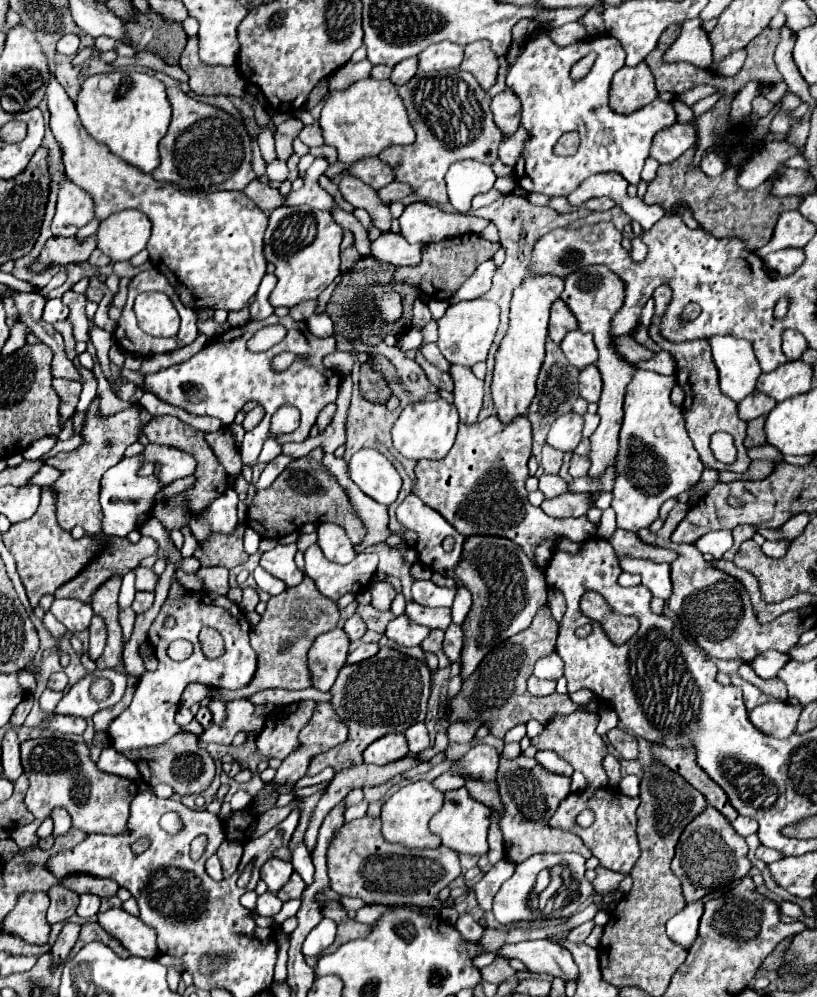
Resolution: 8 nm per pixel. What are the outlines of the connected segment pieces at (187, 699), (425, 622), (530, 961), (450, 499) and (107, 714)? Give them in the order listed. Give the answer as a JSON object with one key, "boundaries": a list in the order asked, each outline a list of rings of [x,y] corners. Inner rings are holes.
{"boundaries":[[[[188,684],[188,688],[182,694],[182,706],[190,708],[192,704],[204,700],[206,696],[208,696],[208,690],[206,690],[204,684]]],[[[416,602],[406,604],[406,614],[410,616],[410,620],[414,620],[430,630],[434,630],[434,628],[446,630],[448,624],[452,622],[450,608],[426,608],[426,606],[420,606]]],[[[532,940],[532,942],[518,942],[518,944],[504,944],[496,950],[496,956],[504,960],[518,958],[528,966],[528,970],[538,974],[550,974],[562,980],[578,980],[578,968],[568,954],[568,950],[548,942],[548,940]]],[[[488,416],[482,422],[460,424],[456,442],[446,458],[442,460],[418,460],[416,464],[416,482],[412,486],[412,494],[416,494],[424,504],[442,514],[462,536],[500,536],[518,544],[534,562],[534,550],[548,538],[572,538],[572,540],[588,540],[596,536],[596,526],[586,518],[552,518],[544,514],[542,508],[536,508],[528,502],[528,492],[524,482],[528,478],[528,458],[532,450],[532,426],[526,416],[516,418],[510,424],[502,424],[496,416]]],[[[118,702],[118,704],[112,706],[112,708],[106,708],[106,710],[96,712],[94,718],[92,718],[92,720],[94,720],[94,728],[96,728],[96,732],[102,732],[102,734],[108,736],[108,724],[110,724],[116,716],[120,716],[120,712],[124,712],[126,706],[128,706],[126,702]]]]}

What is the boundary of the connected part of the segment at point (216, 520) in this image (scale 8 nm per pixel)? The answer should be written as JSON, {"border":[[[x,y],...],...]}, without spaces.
{"border":[[[229,487],[220,498],[216,498],[204,510],[204,514],[190,520],[190,526],[192,526],[196,540],[198,542],[206,540],[208,534],[212,534],[212,532],[224,532],[224,534],[232,532],[238,524],[237,505],[238,495]]]}

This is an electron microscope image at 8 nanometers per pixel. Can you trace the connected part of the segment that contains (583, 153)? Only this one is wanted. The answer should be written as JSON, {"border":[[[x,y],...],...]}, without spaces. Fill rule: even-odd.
{"border":[[[530,36],[526,42],[526,48],[522,56],[516,60],[516,64],[510,68],[506,84],[512,88],[512,92],[520,98],[522,102],[522,112],[520,112],[520,128],[528,132],[528,140],[522,152],[524,158],[524,168],[518,174],[518,186],[524,188],[526,192],[540,192],[550,198],[554,196],[568,196],[572,190],[580,186],[588,176],[592,174],[602,174],[602,172],[616,172],[620,174],[628,184],[638,184],[640,180],[640,170],[650,154],[650,144],[656,132],[672,126],[677,121],[677,115],[671,102],[662,102],[660,98],[652,100],[638,112],[632,112],[628,116],[618,116],[608,108],[609,96],[602,96],[602,90],[610,86],[612,74],[615,74],[625,65],[626,53],[622,52],[620,42],[616,42],[612,36],[590,36],[586,40],[580,40],[572,46],[556,46],[548,36]],[[588,52],[596,52],[598,58],[592,66],[592,70],[582,78],[574,80],[570,78],[572,66],[584,58]],[[564,132],[578,132],[580,134],[580,146],[574,156],[556,156],[554,146],[558,138]]]}

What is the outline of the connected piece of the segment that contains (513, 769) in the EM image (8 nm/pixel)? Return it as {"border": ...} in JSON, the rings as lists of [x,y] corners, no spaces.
{"border":[[[520,754],[516,760],[504,760],[500,756],[500,768],[496,772],[498,792],[504,802],[506,814],[500,820],[500,830],[504,834],[506,858],[514,864],[524,862],[526,858],[542,852],[578,852],[584,858],[590,858],[592,852],[584,846],[584,842],[566,830],[548,828],[550,816],[556,812],[558,804],[570,794],[570,778],[562,774],[548,772],[534,758],[526,758]]]}

